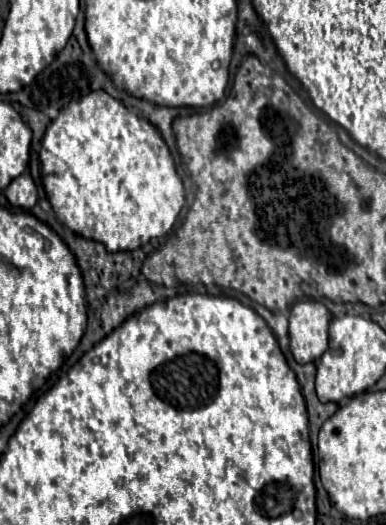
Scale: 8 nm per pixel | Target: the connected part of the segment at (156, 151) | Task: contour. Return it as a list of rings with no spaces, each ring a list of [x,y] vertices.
[[[93,91],[77,101],[71,101],[55,121],[51,121],[51,125],[47,127],[44,137],[42,139],[42,147],[39,153],[41,163],[41,175],[43,175],[42,181],[45,185],[45,191],[47,191],[47,197],[51,201],[51,207],[53,211],[57,213],[57,217],[63,225],[79,234],[85,239],[93,239],[93,241],[101,241],[109,251],[123,251],[123,249],[137,249],[141,245],[145,245],[149,239],[155,239],[155,237],[161,237],[165,233],[171,231],[171,227],[175,225],[177,217],[179,217],[179,211],[185,203],[185,189],[183,189],[183,183],[175,171],[175,165],[173,165],[173,157],[165,145],[165,141],[161,139],[159,131],[155,129],[155,126],[148,120],[139,117],[132,110],[125,107],[123,103],[117,99],[113,99],[111,95],[107,95],[105,91]]]

